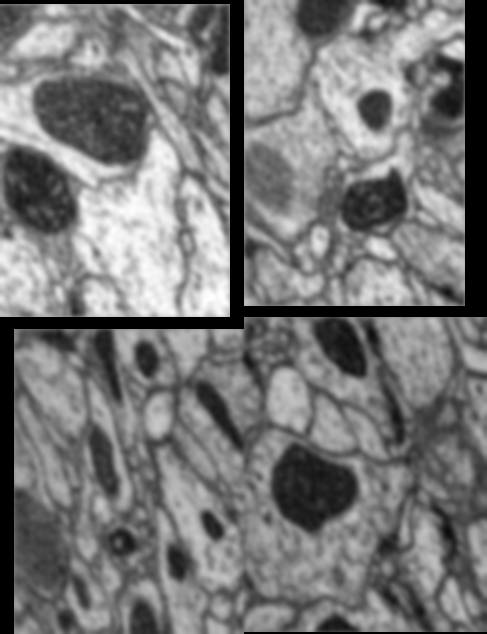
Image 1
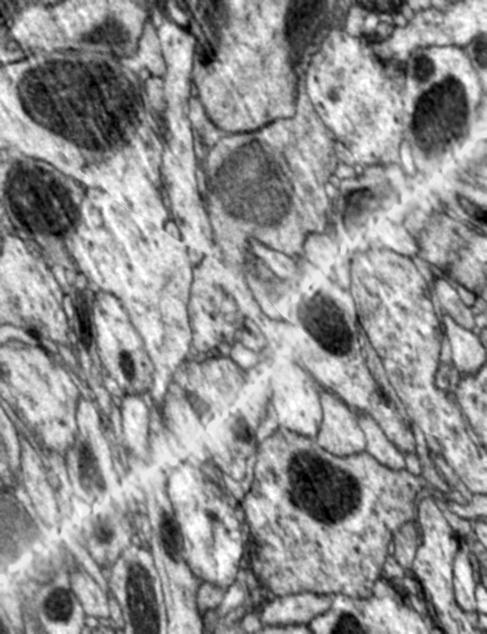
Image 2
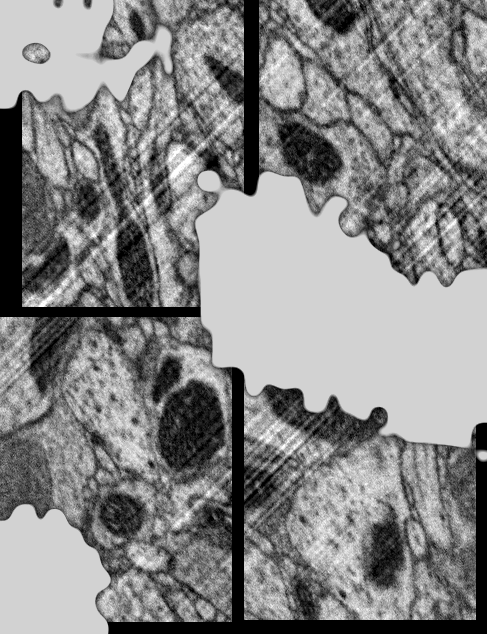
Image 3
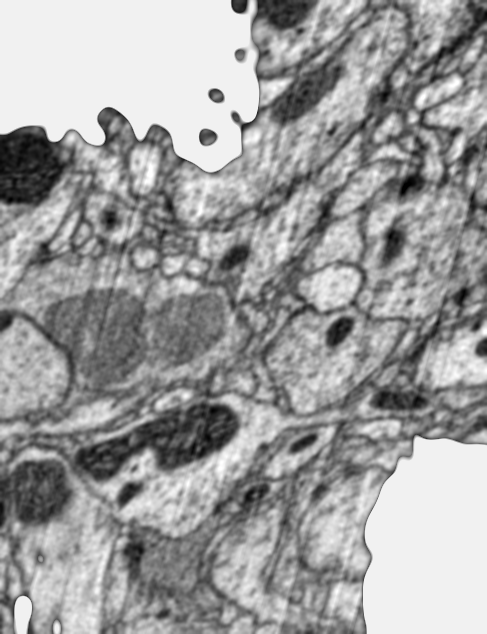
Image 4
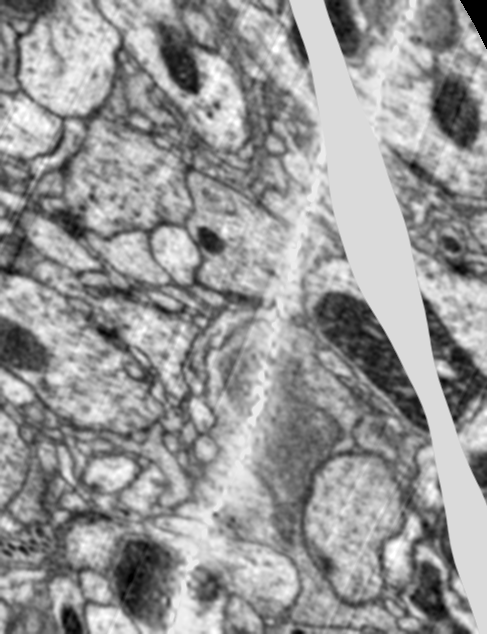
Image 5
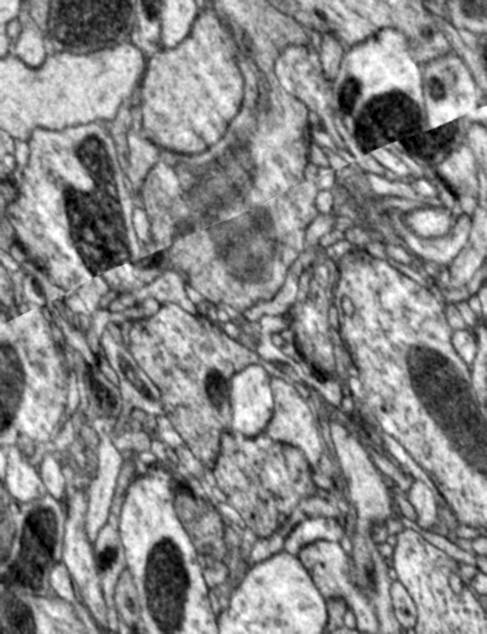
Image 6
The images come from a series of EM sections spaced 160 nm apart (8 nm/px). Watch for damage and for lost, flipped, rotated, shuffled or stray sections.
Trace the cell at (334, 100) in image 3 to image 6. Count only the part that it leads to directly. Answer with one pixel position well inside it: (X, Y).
(294, 424)

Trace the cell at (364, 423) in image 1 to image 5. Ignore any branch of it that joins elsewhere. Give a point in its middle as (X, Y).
(54, 242)

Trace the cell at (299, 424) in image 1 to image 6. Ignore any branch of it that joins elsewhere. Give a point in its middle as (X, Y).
(254, 399)

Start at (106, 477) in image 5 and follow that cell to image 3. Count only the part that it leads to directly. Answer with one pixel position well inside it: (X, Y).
(146, 557)

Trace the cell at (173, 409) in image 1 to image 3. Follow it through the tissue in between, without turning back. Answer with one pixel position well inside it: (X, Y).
(143, 99)

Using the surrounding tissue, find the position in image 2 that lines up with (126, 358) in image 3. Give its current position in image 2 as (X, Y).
(362, 51)

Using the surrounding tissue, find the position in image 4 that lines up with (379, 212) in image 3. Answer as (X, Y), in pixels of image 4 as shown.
(438, 156)

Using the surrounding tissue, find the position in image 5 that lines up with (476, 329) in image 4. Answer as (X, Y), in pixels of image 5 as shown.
(170, 104)

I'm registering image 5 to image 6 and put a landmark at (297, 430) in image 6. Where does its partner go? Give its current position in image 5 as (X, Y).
(131, 241)

